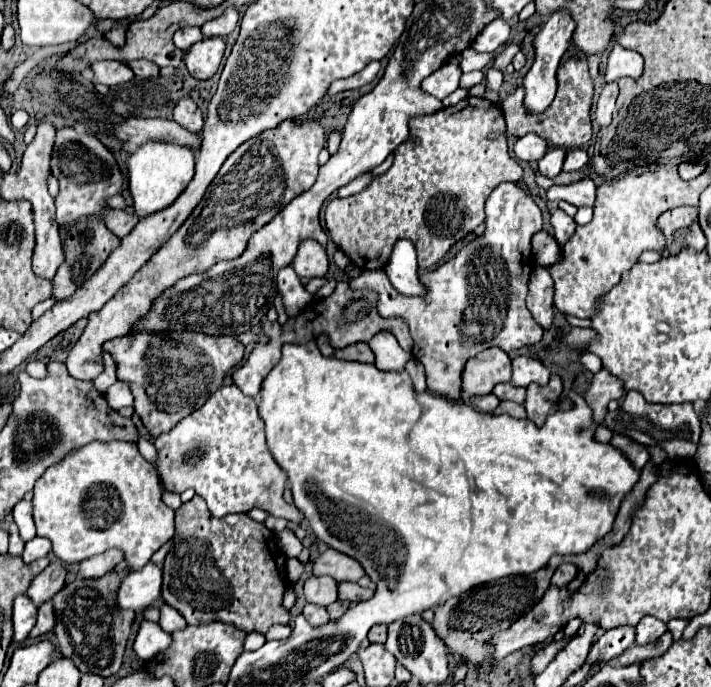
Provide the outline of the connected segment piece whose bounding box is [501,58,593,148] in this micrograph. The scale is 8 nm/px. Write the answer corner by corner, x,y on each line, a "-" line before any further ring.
571,58
567,60
559,70
557,70
557,96
551,104
549,110
543,114
525,114
523,106
523,88
519,86
501,106
507,122
507,134
515,136
525,136
527,132
535,132
545,140
551,140
553,144
561,148
581,148
589,138
591,138
591,118
589,118
589,108
591,108
591,98
593,98
593,82
587,72
587,62
585,58

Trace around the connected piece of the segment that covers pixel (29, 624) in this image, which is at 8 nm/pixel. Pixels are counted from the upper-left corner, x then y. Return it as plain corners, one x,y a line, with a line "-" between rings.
17,596
13,602
13,628
15,628
15,642
23,642
35,626
37,606
31,602
29,596

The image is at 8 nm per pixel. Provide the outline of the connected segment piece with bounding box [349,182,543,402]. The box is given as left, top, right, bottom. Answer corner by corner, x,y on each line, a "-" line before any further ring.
505,182
495,188
487,198
485,204
487,214
487,228
483,236
475,238
475,242
469,248
461,248
461,252
453,258
441,264
437,270
429,270
421,274
421,282
427,286
427,296
423,298
405,298
395,288
391,288
391,282
383,270
365,270
359,278
349,280
349,286
353,290
371,290
377,292
377,308
383,318
403,318
407,320
407,326
411,330
411,338
415,344
415,358
425,366
427,370
427,390
435,396
443,396
451,402
461,400
461,372
465,368
465,362
473,356
477,356
481,350
499,346
505,352
537,344
543,336
543,328
535,322
531,312
525,306
527,296
527,284
529,276
533,272
531,266
531,238
543,228
541,210
535,202
515,183

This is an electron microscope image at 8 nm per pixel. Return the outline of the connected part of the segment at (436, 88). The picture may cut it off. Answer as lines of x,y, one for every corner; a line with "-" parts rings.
445,64
443,68
439,68
435,74
427,76
423,80
423,90
439,100
443,100
445,96
449,96
451,92
457,90
459,86
459,78
461,78
461,68
459,64

